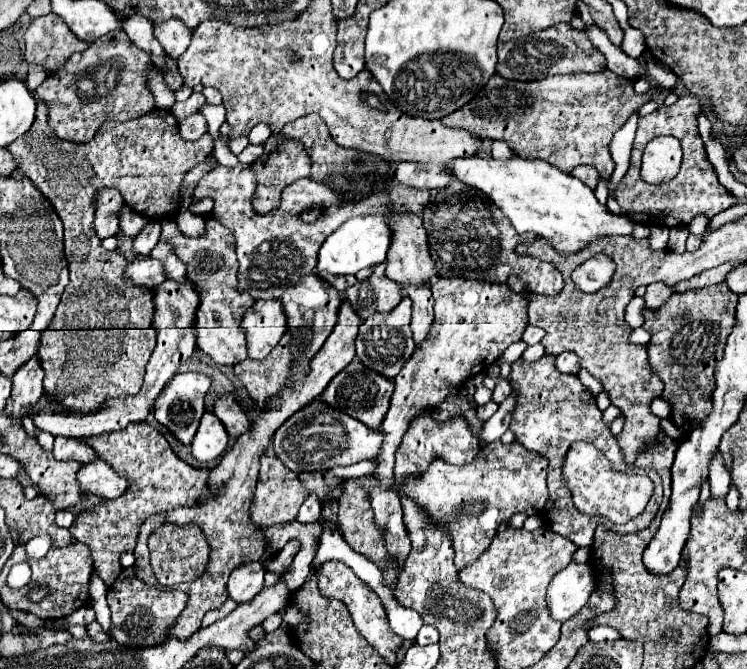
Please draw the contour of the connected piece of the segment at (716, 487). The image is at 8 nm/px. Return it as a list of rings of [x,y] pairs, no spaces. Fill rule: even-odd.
[[[716,450],[716,454],[712,456],[708,478],[710,478],[710,486],[712,486],[712,496],[724,498],[728,494],[728,486],[730,486],[730,472],[724,466],[724,458],[722,458],[720,450]]]

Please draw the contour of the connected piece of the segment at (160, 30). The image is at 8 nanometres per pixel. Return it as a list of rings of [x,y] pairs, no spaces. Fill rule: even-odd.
[[[168,20],[168,22],[162,22],[160,26],[154,26],[154,36],[164,46],[170,58],[180,58],[190,46],[192,30],[188,30],[182,22]]]

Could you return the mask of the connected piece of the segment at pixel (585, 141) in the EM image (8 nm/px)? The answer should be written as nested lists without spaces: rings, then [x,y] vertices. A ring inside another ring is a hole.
[[[608,68],[594,74],[546,76],[544,80],[518,82],[494,74],[488,84],[462,108],[454,110],[442,122],[452,128],[464,128],[478,138],[504,140],[522,158],[540,158],[562,172],[580,164],[592,164],[602,176],[610,176],[614,162],[608,144],[628,116],[656,98],[656,92],[634,94],[632,82],[620,78]]]

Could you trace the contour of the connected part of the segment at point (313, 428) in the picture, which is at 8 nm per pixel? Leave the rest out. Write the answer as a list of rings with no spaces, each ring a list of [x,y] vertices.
[[[314,398],[308,406],[292,414],[272,436],[276,456],[294,472],[324,472],[334,466],[350,466],[360,460],[374,460],[380,452],[382,436],[360,420]]]

